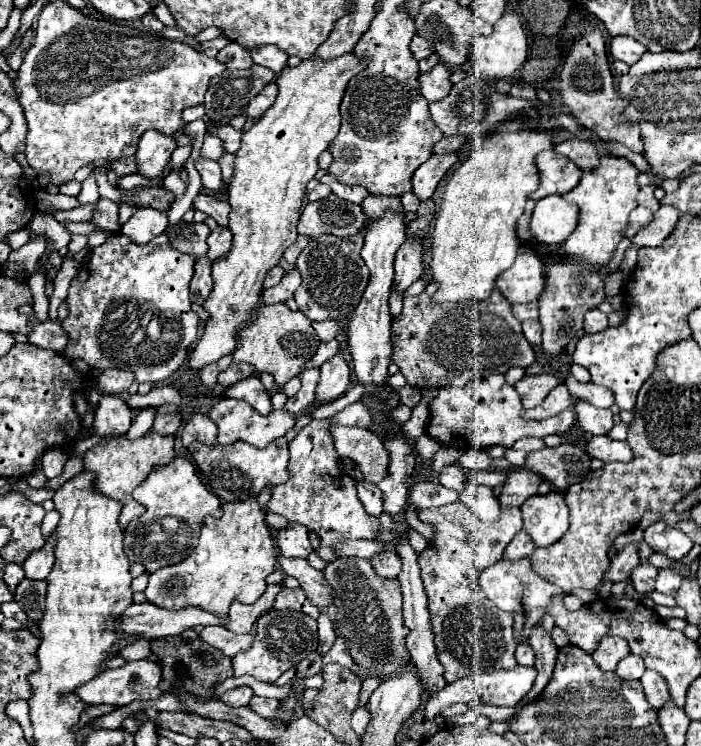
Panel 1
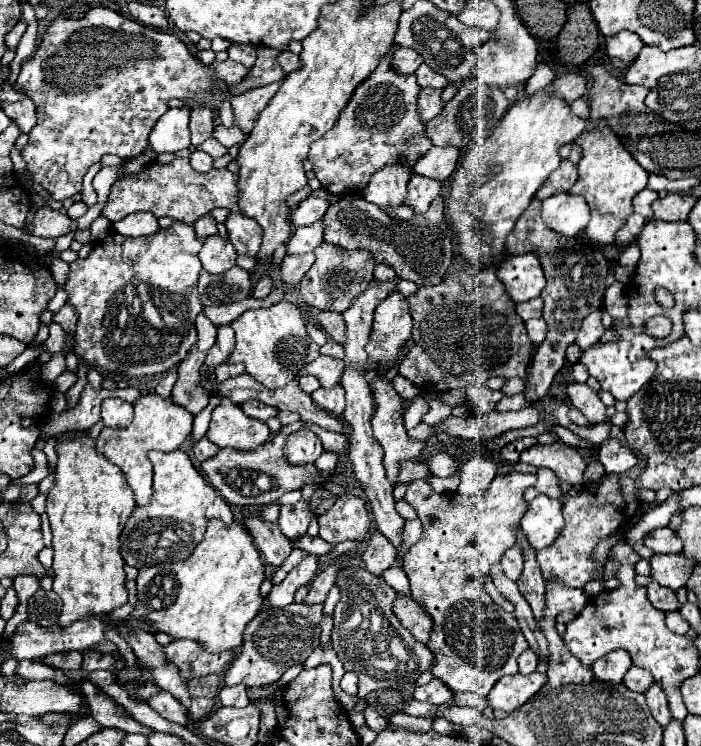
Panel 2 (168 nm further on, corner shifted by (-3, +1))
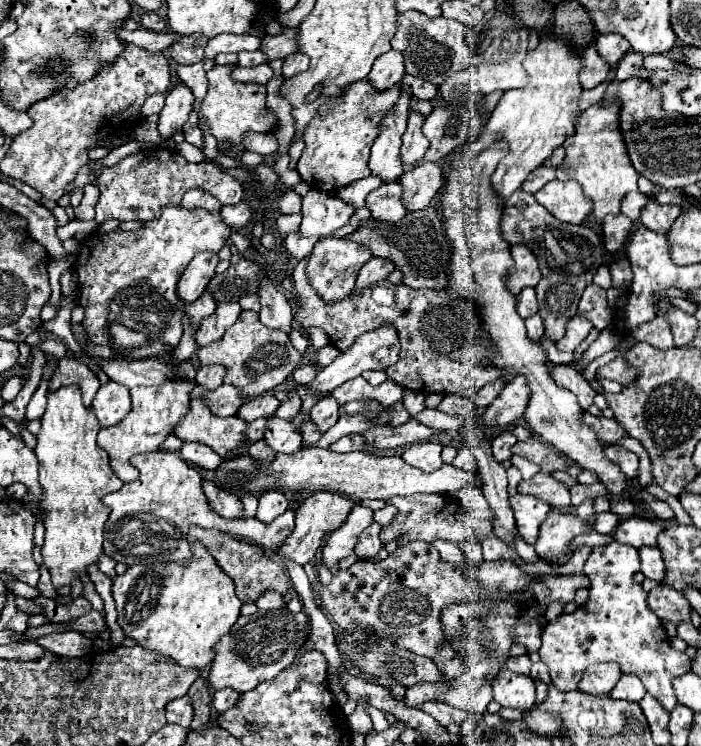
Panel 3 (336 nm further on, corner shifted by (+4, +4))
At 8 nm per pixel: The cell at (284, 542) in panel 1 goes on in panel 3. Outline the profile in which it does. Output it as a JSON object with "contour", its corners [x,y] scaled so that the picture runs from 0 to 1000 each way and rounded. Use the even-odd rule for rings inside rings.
{"contour":[[[375,660],[369,665],[369,681],[367,681],[367,697],[372,700],[389,700],[398,689],[409,684],[412,673],[404,660]]]}

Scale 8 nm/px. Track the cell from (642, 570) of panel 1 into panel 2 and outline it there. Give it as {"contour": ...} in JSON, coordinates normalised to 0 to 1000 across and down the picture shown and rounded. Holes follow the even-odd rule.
{"contour":[[[933,776],[927,779],[927,784],[922,790],[924,790],[924,803],[927,803],[927,808],[936,816],[942,816],[942,819],[964,819],[964,816],[970,816],[970,811],[967,811],[964,798],[961,798],[959,790],[942,787]]]}

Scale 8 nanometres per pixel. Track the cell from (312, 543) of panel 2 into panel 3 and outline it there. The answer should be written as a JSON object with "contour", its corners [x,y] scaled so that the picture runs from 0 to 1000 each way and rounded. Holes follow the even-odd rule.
{"contour":[[[215,606],[190,611],[187,619],[198,630],[193,646],[175,649],[173,657],[147,665],[150,678],[158,681],[158,692],[150,700],[150,727],[147,737],[164,753],[190,759],[195,753],[210,753],[210,748],[224,748],[235,753],[261,753],[272,748],[272,735],[267,727],[270,705],[307,708],[338,721],[355,721],[378,735],[401,732],[421,705],[421,686],[409,684],[387,702],[375,702],[367,694],[338,694],[324,697],[310,692],[287,657],[287,635],[258,617],[250,606]]]}

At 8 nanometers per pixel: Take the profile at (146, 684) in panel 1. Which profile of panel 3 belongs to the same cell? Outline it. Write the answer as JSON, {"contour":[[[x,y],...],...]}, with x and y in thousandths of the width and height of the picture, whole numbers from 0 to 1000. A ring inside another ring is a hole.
{"contour":[[[270,933],[252,936],[238,944],[238,968],[241,971],[255,971],[261,976],[270,976],[272,965],[275,965],[275,946],[272,946]]]}

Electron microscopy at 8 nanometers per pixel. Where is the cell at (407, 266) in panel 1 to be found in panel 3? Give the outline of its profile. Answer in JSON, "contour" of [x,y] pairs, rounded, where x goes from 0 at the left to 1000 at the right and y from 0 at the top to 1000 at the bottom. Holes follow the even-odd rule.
{"contour":[[[544,437],[544,440],[532,442],[532,445],[524,445],[524,448],[512,450],[512,453],[506,456],[506,461],[504,461],[498,469],[486,472],[484,480],[478,480],[469,491],[464,491],[464,493],[449,504],[449,509],[444,509],[444,512],[435,515],[435,517],[438,517],[441,525],[449,528],[452,534],[472,531],[472,525],[475,525],[484,515],[489,515],[489,512],[495,512],[495,509],[501,509],[501,507],[509,507],[509,504],[512,504],[515,499],[521,499],[521,496],[549,496],[549,493],[561,491],[561,488],[566,485],[566,480],[569,480],[569,450],[566,450],[566,445],[563,445],[558,437]]]}

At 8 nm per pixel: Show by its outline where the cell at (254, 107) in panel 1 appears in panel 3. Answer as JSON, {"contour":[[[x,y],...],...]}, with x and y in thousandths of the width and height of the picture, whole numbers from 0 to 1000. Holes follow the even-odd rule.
{"contour":[[[304,88],[295,97],[298,121],[290,131],[284,147],[284,164],[298,169],[298,177],[307,182],[312,196],[341,196],[350,177],[372,177],[381,180],[395,169],[392,153],[387,153],[378,142],[381,121],[372,113],[344,113],[330,105],[330,91]]]}

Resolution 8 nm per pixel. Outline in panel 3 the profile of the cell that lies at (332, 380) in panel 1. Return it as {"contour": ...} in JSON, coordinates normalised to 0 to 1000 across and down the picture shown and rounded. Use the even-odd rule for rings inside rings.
{"contour":[[[472,531],[452,536],[452,542],[444,547],[444,563],[458,582],[464,582],[475,568],[481,568],[481,560],[484,560],[484,542]]]}

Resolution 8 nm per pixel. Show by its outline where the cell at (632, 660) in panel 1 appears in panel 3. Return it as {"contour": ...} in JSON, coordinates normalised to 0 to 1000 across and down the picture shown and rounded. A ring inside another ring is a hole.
{"contour":[[[889,903],[883,917],[872,928],[874,938],[897,938],[897,941],[912,941],[920,933],[920,922],[914,912],[903,903]]]}

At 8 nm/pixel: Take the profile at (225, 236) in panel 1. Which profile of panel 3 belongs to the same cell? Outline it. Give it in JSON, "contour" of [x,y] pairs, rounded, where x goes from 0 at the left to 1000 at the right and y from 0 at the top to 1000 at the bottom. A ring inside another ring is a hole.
{"contour":[[[287,338],[281,340],[270,357],[264,359],[255,381],[252,381],[252,397],[264,405],[272,408],[287,397],[287,391],[295,386],[298,375],[307,370],[307,357],[312,354],[310,340],[301,338]]]}

